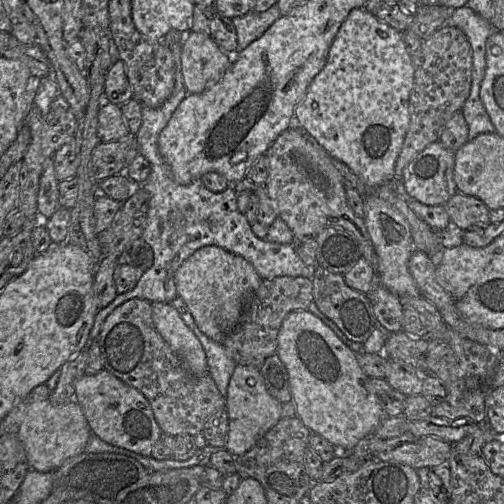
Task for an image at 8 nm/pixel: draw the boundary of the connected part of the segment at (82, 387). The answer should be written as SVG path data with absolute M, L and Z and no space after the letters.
M102 369L95 375L84 374L75 383L75 400L80 405L91 433L104 442L145 457L151 457L162 431L147 398L136 388Z

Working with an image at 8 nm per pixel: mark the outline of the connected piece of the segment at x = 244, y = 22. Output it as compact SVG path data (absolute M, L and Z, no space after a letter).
M277 4L267 11L251 11L246 15L233 18L237 34L237 53L242 52L251 43L258 40L281 16Z

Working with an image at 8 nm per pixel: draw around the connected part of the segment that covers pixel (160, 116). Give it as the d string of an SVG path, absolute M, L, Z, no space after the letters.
M182 45L169 48L175 61L174 89L169 98L159 107L141 106L142 122L135 135L139 153L151 167L148 179L142 184L149 194L149 207L142 239L153 251L153 265L148 270L140 272L140 278L134 289L118 294L109 305L98 311L84 348L88 349L88 353L91 346L97 344L107 317L124 302L137 298L151 303L171 303L177 297L175 272L187 258L204 246L219 246L241 256L253 265L262 280L282 276L313 278L314 268L307 266L301 260L291 244L269 242L266 239L258 238L253 233L246 216L238 210L237 197L239 194L231 185L224 191L215 193L204 186L201 178L187 185L180 185L174 180L170 167L159 152L158 137L176 108L189 93L186 90L181 71Z

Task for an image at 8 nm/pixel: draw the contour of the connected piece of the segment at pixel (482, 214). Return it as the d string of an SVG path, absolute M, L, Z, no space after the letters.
M456 192L443 205L456 232L490 224L490 210L477 197Z

